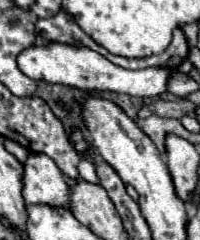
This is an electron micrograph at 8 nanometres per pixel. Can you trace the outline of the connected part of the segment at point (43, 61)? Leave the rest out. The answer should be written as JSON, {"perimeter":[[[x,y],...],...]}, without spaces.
{"perimeter":[[[49,43],[47,47],[33,45],[19,55],[17,63],[19,63],[19,69],[35,81],[43,79],[49,83],[71,85],[71,87],[77,87],[83,91],[117,91],[117,93],[135,95],[135,97],[157,97],[157,95],[165,93],[167,81],[175,73],[173,69],[161,69],[161,67],[129,71],[129,69],[113,65],[103,55],[99,55],[91,49],[63,45],[63,43]]]}

